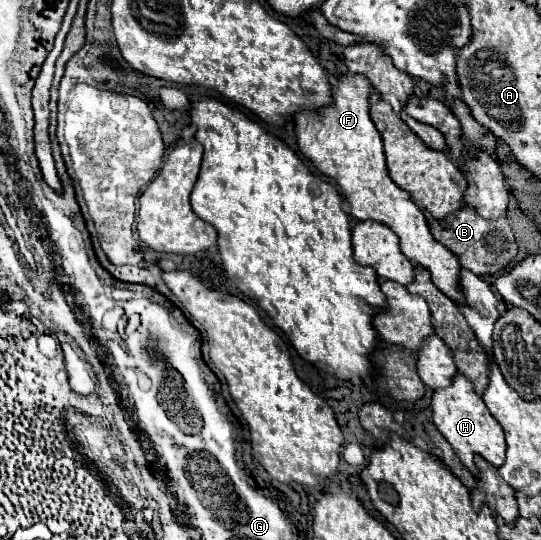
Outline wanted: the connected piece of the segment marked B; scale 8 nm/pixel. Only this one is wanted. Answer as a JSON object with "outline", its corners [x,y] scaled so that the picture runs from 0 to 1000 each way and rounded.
{"outline":[[[850,385],[847,393],[828,396],[821,407],[799,404],[799,396],[791,396],[791,389],[784,389],[784,400],[791,407],[799,437],[847,474],[854,496],[865,496],[869,504],[876,504],[884,511],[928,504],[954,478],[957,452],[950,444],[950,430],[935,404],[895,407],[869,385]]]}

